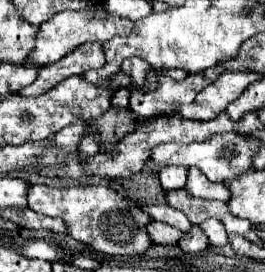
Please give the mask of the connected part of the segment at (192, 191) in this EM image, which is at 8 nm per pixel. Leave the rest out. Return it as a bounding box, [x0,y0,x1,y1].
[185,167,229,201]

